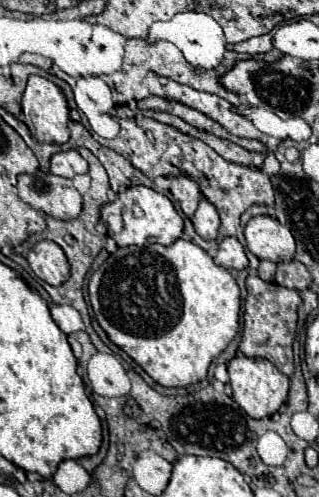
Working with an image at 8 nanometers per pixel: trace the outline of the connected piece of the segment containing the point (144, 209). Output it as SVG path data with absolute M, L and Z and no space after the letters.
M135 185L131 189L125 189L117 195L115 201L105 203L101 207L101 221L107 219L109 215L119 215L125 223L123 233L111 235L119 247L127 247L127 245L141 245L143 247L147 243L171 245L183 235L183 219L175 211L173 203L165 195L161 195L149 187L143 187L143 185Z

